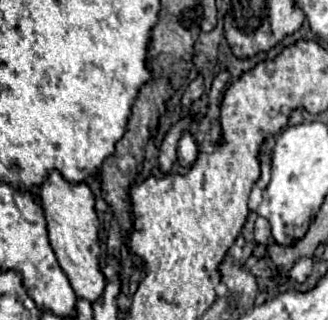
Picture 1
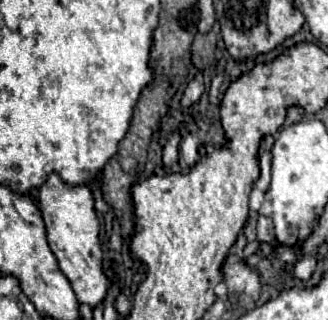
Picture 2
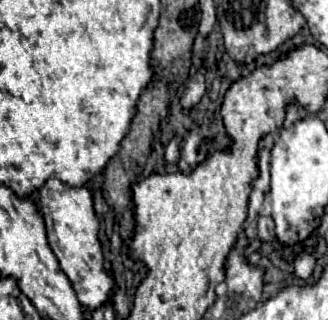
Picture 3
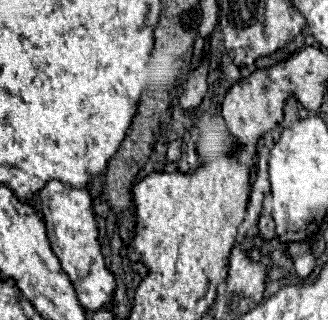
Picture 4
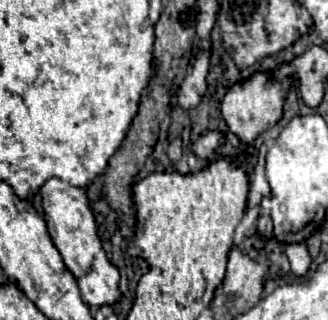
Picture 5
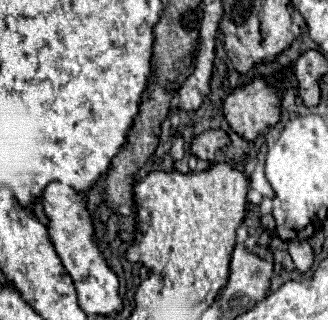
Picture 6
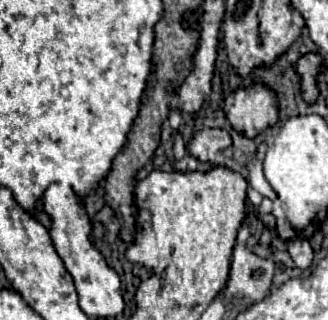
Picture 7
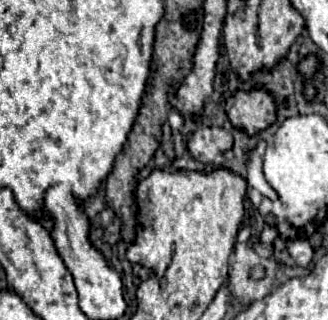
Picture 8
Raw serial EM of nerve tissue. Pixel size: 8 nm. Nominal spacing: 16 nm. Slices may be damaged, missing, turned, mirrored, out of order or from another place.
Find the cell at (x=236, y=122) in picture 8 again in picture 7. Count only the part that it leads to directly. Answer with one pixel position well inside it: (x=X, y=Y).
(x=252, y=110)

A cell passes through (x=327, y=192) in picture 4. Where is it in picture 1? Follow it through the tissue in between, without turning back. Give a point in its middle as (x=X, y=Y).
(x=306, y=166)

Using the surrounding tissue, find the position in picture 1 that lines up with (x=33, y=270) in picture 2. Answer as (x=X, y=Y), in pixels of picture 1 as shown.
(x=34, y=267)

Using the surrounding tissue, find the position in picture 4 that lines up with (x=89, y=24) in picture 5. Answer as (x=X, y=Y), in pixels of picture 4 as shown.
(x=86, y=25)

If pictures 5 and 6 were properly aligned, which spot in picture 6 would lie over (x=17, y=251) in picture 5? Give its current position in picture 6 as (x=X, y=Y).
(x=16, y=253)

